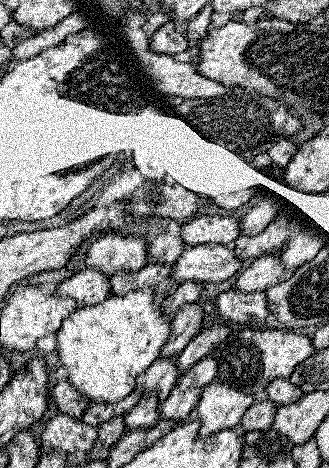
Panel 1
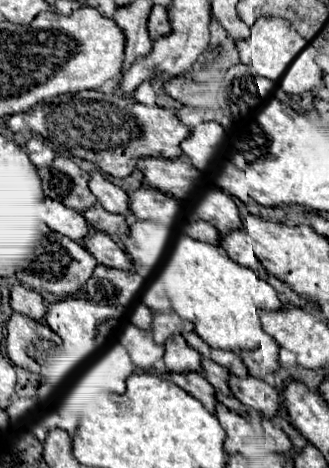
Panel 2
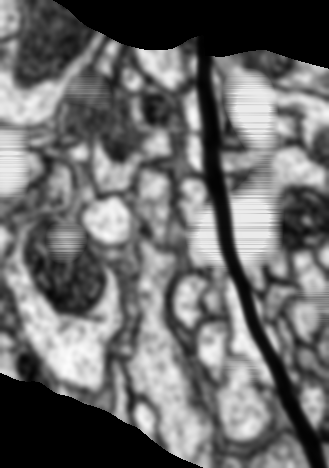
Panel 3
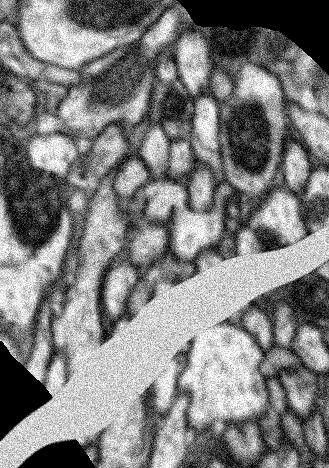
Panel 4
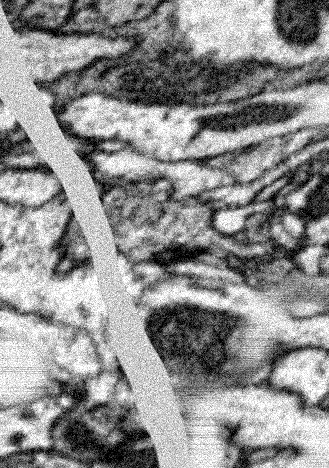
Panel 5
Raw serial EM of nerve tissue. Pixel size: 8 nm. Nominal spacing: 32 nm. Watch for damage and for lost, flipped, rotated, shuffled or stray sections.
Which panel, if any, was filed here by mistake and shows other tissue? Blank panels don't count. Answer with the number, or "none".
5

